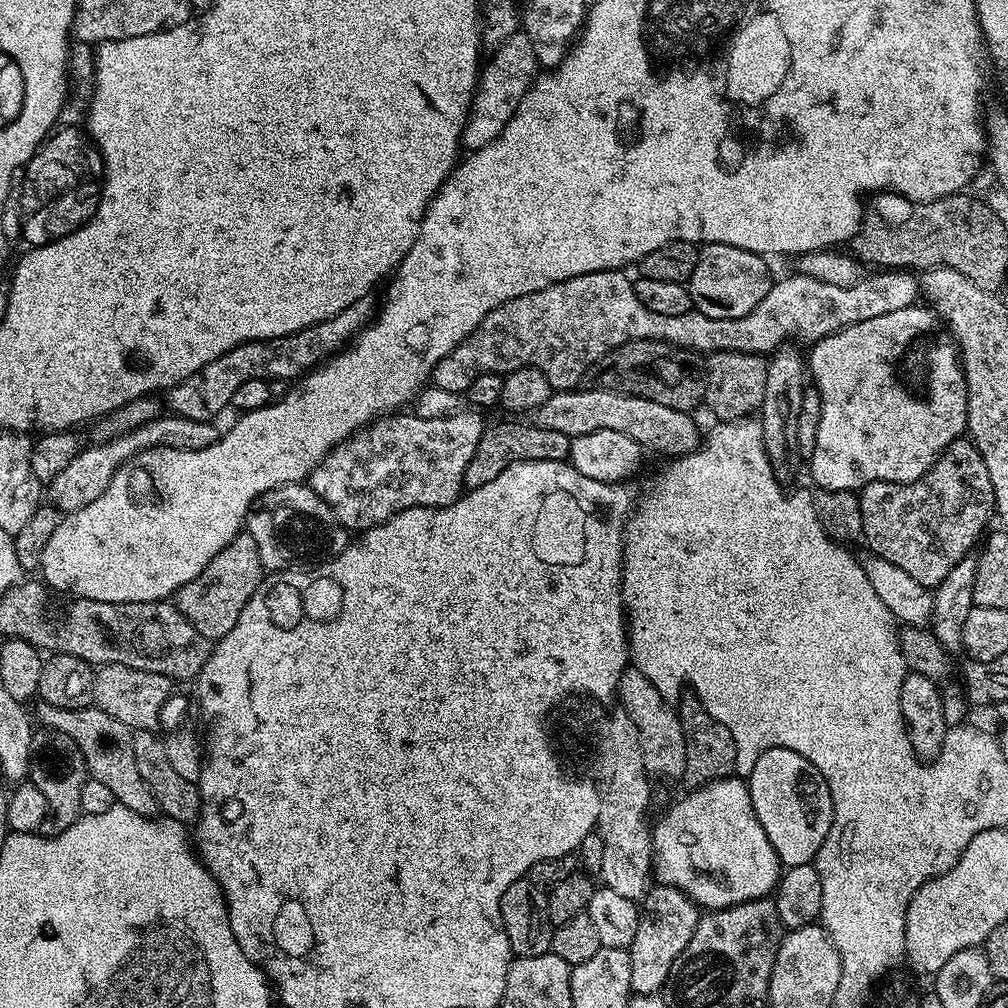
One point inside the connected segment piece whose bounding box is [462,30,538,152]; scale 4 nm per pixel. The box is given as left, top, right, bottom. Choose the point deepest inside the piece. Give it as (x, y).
(506, 76)

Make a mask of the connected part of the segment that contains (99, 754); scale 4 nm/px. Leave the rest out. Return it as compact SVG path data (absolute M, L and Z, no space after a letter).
M41 703L39 707L40 720L45 724L41 725L53 733L61 732L66 739L72 740L83 767L84 764L88 767L87 775L104 783L110 789L110 794L114 794L117 805L134 810L143 816L152 816L157 811L156 798L150 794L150 786L142 782L142 774L138 774L138 762L134 762L133 729L110 718L110 714L95 706L62 710L58 706Z

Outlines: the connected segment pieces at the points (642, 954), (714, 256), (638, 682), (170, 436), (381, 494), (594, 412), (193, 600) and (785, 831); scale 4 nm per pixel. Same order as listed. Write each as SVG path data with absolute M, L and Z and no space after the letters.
M657 883L644 894L638 922L638 934L634 934L630 954L630 986L638 996L655 996L667 985L676 960L686 950L686 942L694 938L701 909L682 890L668 884Z
M705 244L698 254L698 266L686 285L692 296L692 307L710 318L742 318L750 314L770 294L774 275L768 269L769 261L757 252L742 250L738 246Z
M634 666L624 669L618 689L618 701L620 700L623 712L630 714L630 722L638 730L638 738L642 742L642 754L646 770L653 776L676 776L679 777L684 770L686 758L686 738L682 730L680 713Z
M161 414L138 430L95 443L92 446L94 448L81 447L74 462L70 462L70 466L66 466L66 470L62 470L58 478L47 484L47 499L61 514L82 510L82 506L90 506L90 502L94 502L94 498L98 498L98 494L102 494L102 490L110 486L110 478L114 478L116 471L139 452L145 452L148 448L177 448L180 452L206 450L206 446L214 446L222 435L221 429L216 429L216 426L210 420L191 420L175 414Z
M476 410L452 412L442 418L404 415L389 414L374 420L368 427L349 436L344 443L337 444L306 481L314 494L330 506L341 526L353 533L359 534L378 526L402 510L441 508L452 504L465 491L466 466L470 466L470 458L474 458L474 450L478 450L478 442L486 427L486 421L480 417L483 415Z
M587 387L553 391L549 400L531 413L531 423L546 430L558 430L570 438L590 434L594 430L614 430L617 434L626 434L626 438L634 438L641 449L653 448L667 458L684 456L700 447L702 428L700 432L695 415L662 406L662 402L654 402L645 396L615 392L609 388Z
M247 534L236 536L225 548L186 586L177 590L174 603L178 611L210 642L221 640L238 622L238 614L246 606L246 602L258 590L262 579L262 569L258 558L258 545L254 543L254 538Z
M775 748L766 750L754 762L746 783L754 814L758 814L758 822L762 822L762 830L766 830L781 865L793 868L813 863L832 825L832 799L822 774L802 754Z

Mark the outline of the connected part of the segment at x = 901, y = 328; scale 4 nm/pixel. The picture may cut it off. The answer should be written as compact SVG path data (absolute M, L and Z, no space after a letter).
M911 306L896 310L890 314L878 314L878 318L870 318L866 322L858 322L830 334L826 338L815 341L811 345L812 353L807 353L806 368L810 373L810 380L814 383L815 391L820 393L820 417L818 418L818 434L814 442L814 450L810 457L812 463L812 480L817 489L825 492L842 490L843 492L856 492L865 488L870 482L914 482L922 478L934 466L938 457L949 448L955 440L965 435L968 426L968 391L964 370L960 366L960 354L956 341L952 339L947 327L941 326L942 321L931 307Z

